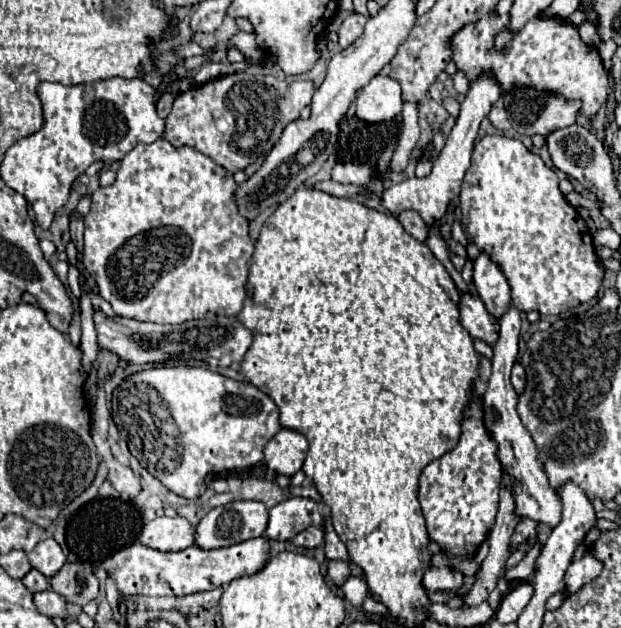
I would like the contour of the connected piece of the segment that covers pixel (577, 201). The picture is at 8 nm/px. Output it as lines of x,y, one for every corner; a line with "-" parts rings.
573,191
565,196
566,200
573,205
575,208
577,207
584,207
588,210
594,209
596,207
601,207
601,203
599,203
599,200
590,201
583,196
581,196
578,192

